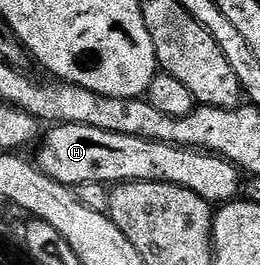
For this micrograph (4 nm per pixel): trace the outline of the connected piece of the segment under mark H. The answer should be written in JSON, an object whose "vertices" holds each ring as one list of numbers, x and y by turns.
{"vertices":[[55,124,51,129,54,130,47,135,46,142,44,137,37,146,36,164,42,172,61,185,105,186,107,183,124,181,163,181,188,187,188,191,196,191,196,195,211,203,229,203,244,189,242,170,215,153,206,153,202,149,185,149,159,141,145,141,143,137,120,135,112,131,100,131,100,127,91,125]]}

